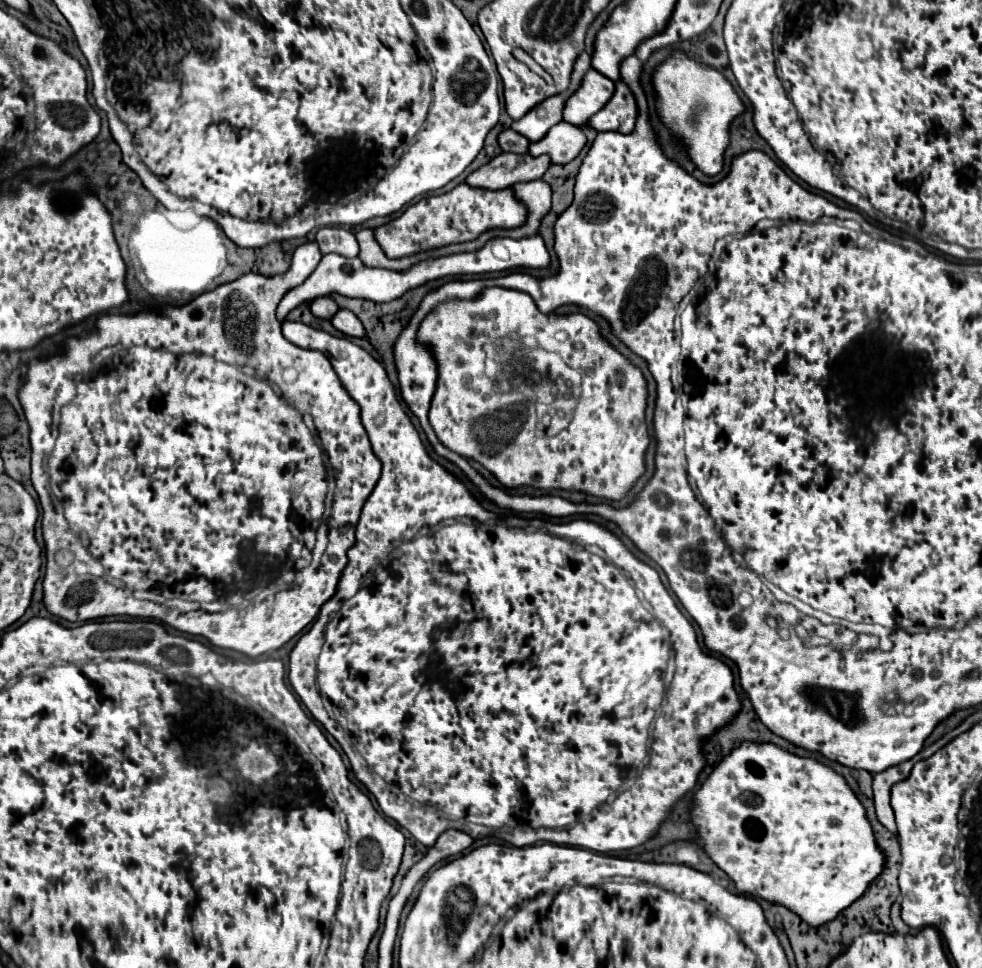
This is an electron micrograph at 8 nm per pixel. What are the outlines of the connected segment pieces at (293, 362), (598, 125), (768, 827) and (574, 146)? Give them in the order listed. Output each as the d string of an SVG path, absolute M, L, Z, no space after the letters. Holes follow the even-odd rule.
M308 242L308 244L302 244L302 246L296 248L292 264L290 264L290 270L284 272L284 274L266 278L262 274L248 272L248 274L240 276L238 280L222 284L216 290L206 292L206 294L198 296L196 300L192 300L192 302L188 302L184 306L162 306L162 308L156 308L156 310L142 310L138 314L104 314L102 318L98 318L96 326L110 326L110 328L98 330L98 340L96 340L96 336L88 336L88 340L90 342L100 342L100 346L98 346L100 352L104 348L120 348L120 352L112 354L112 358L106 358L106 362L102 362L98 368L94 368L92 356L66 356L66 342L64 342L64 350L60 354L28 362L28 374L24 376L24 384L18 390L18 398L20 398L22 410L24 410L28 428L30 428L30 436L28 438L30 438L30 446L32 446L32 484L34 484L36 493L38 492L38 502L40 502L41 508L42 496L48 497L49 500L46 500L46 508L42 508L42 532L44 532L46 556L48 556L48 568L46 568L46 576L44 576L44 606L50 610L50 614L54 614L58 618L64 618L68 622L86 622L86 620L94 620L94 618L120 616L120 614L134 616L134 618L158 618L160 622L164 622L164 624L168 624L168 626L172 626L172 628L176 628L180 632L194 634L194 636L204 636L216 648L234 650L234 652L240 652L240 654L244 654L248 658L258 658L258 656L262 656L266 652L274 652L274 650L282 648L288 640L292 640L298 632L302 632L318 616L322 604L326 604L336 594L342 570L348 564L346 552L348 552L348 548L354 546L354 528L358 524L358 518L360 518L360 512L362 512L362 506L364 506L366 498L372 494L372 490L374 490L374 486L376 486L376 482L380 478L382 464L374 456L370 440L368 440L368 434L366 434L366 430L364 430L364 426L360 422L360 408L358 408L358 404L354 400L350 400L350 396L348 396L346 388L342 386L342 382L338 380L328 356L322 354L322 352L316 352L316 350L304 350L304 348L296 348L294 344L290 344L282 336L282 322L276 318L276 308L278 308L280 300L284 298L284 294L288 290L296 288L298 284L302 284L308 278L308 274L316 268L320 258L322 258L322 254L320 254L318 244L316 242ZM234 364L252 366L252 368L258 370L258 374L262 378L248 376ZM268 380L276 380L276 384L282 386L282 396L286 400L280 394L274 392L274 388L272 388L272 384ZM306 426L309 426L317 439L316 428L318 428L324 452L330 456L332 468L336 472L336 481L333 473L329 473L330 476L328 476L327 481L329 468L324 462L324 454L322 454L321 447L316 444L312 432ZM327 491L328 496L334 495L334 506L332 506L332 518L330 518L330 544L328 544L326 554L322 558L322 572L308 574L298 588L282 590L274 598L268 598L264 602L252 598L252 588L270 584L272 580L280 578L280 574L286 568L294 572L294 570L300 570L300 568L310 564L312 550L306 548L304 530L308 530L308 528L316 530L320 526L322 516L324 516ZM102 576L105 576L105 579L110 576L118 578L118 581L122 582L122 584L124 582L126 586L123 584L122 588L114 588L104 578L100 578ZM134 590L160 590L165 601L157 603L149 600L136 600L134 598ZM210 600L219 600L219 611L204 612L205 610L203 609L192 610L196 612L188 611L190 610L190 605L188 606L187 604L208 603Z
M616 82L614 96L586 124L598 132L618 130L622 134L630 134L636 124L636 100L632 98L630 88L626 88L624 82Z
M740 742L724 756L692 796L690 822L694 824L702 850L736 884L740 894L760 896L772 904L786 906L810 928L834 920L844 908L856 902L880 876L886 856L876 844L866 808L846 784L844 776L812 758L800 758L776 744ZM758 834L778 834L760 840Z
M560 122L548 130L548 134L532 142L528 148L530 156L548 156L552 164L568 164L574 160L586 144L586 136L578 126Z

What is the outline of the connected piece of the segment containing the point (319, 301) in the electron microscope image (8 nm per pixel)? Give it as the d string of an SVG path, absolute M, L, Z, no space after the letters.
M320 296L320 298L316 298L316 300L310 302L310 308L312 308L312 314L314 314L314 316L330 320L330 318L336 314L338 304L336 304L330 296Z

